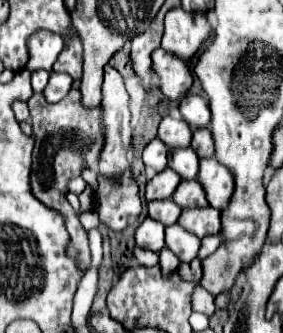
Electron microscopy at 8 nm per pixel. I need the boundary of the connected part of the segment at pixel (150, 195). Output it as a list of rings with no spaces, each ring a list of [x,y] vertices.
[[[165,168],[163,172],[159,172],[155,178],[151,178],[147,182],[147,192],[145,192],[145,198],[147,200],[163,200],[163,198],[171,198],[175,188],[179,186],[181,182],[181,176],[171,170],[171,168]]]

